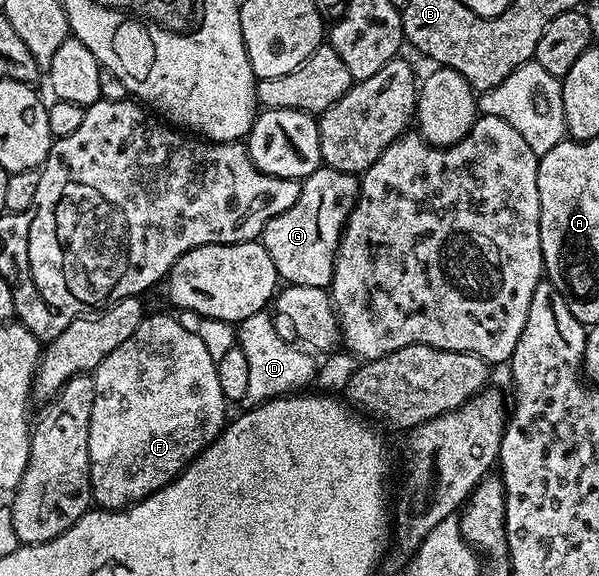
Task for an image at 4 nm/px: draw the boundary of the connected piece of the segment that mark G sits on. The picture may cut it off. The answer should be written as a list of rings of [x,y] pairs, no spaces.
[[[321,166],[300,183],[297,202],[263,227],[261,242],[273,258],[280,281],[297,286],[327,288],[335,269],[335,251],[343,237],[347,219],[359,199],[360,177],[354,172]]]

